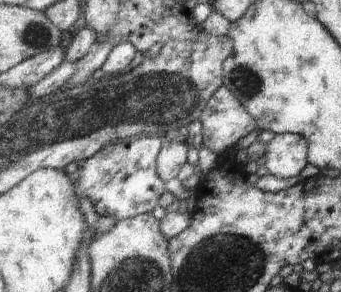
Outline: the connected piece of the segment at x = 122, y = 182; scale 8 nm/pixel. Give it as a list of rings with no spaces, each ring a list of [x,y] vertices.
[[[141,135],[107,144],[95,156],[86,159],[81,170],[77,171],[78,185],[73,181],[76,191],[90,199],[99,216],[112,215],[119,221],[150,213],[159,206],[161,195],[167,192],[158,173],[163,142],[164,139],[158,136]]]

